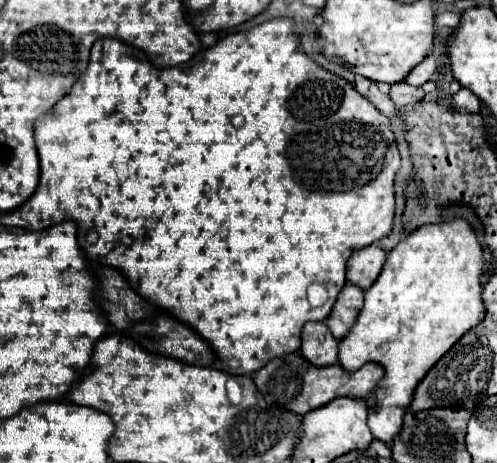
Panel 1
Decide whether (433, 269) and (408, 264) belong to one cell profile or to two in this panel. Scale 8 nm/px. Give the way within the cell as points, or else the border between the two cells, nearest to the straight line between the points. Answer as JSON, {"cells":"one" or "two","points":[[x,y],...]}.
{"cells":"one","points":[[420,265]]}

